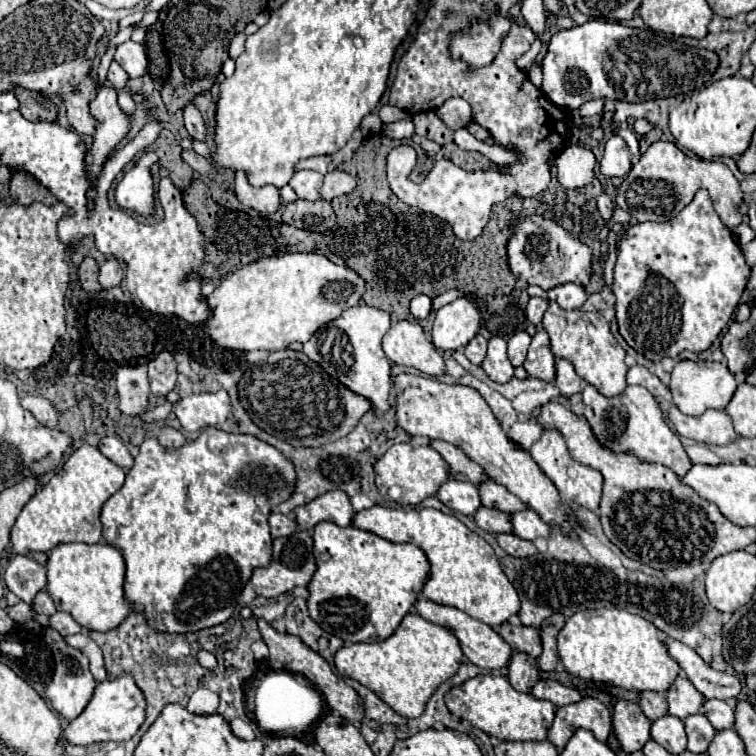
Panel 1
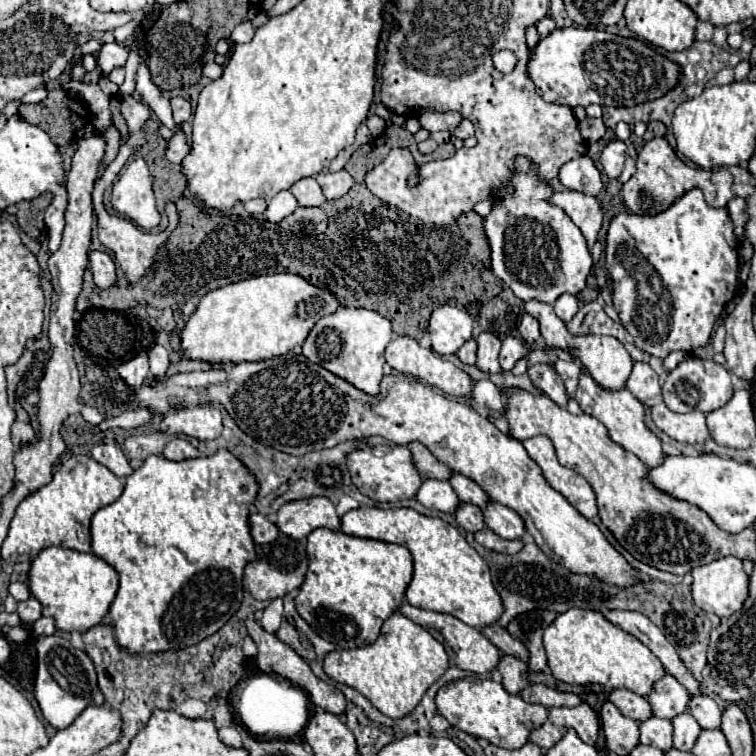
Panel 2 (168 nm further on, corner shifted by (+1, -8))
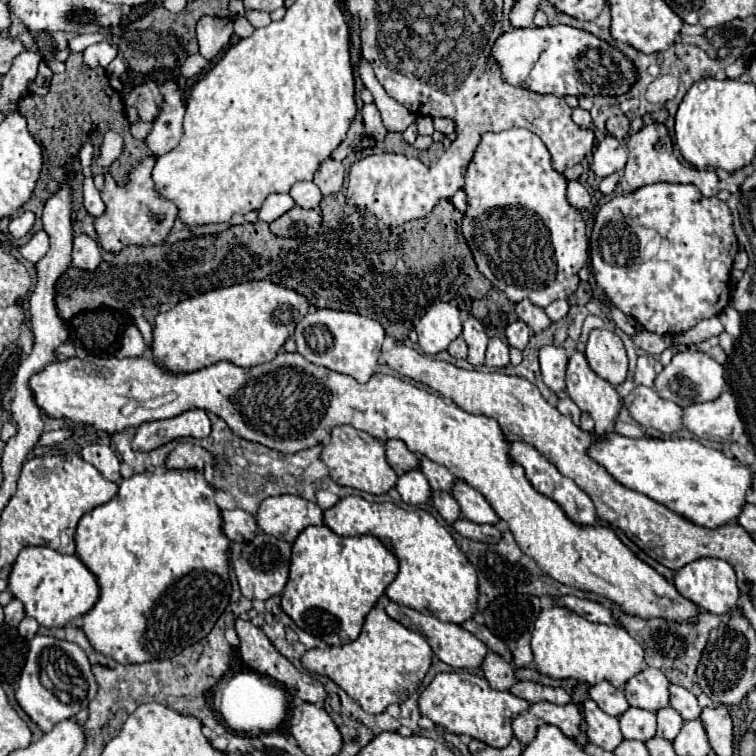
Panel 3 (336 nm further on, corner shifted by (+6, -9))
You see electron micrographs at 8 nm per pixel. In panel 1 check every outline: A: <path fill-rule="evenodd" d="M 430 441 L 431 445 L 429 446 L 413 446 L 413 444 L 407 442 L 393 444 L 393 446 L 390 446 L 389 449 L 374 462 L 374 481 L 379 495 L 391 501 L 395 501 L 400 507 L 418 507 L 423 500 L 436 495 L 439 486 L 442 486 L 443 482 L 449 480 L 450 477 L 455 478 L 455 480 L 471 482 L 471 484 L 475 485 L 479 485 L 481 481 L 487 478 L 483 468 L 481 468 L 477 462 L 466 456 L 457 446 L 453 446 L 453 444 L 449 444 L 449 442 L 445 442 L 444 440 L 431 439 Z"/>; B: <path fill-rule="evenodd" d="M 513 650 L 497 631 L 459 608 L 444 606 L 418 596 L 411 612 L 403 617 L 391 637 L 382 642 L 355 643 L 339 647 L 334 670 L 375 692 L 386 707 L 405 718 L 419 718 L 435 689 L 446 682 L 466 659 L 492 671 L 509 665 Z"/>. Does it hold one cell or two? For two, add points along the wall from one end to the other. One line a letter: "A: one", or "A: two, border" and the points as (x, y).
A: two, border (429, 445), (444, 461), (450, 476)
B: two, border (411, 611), (438, 625), (444, 625), (458, 641), (464, 658)

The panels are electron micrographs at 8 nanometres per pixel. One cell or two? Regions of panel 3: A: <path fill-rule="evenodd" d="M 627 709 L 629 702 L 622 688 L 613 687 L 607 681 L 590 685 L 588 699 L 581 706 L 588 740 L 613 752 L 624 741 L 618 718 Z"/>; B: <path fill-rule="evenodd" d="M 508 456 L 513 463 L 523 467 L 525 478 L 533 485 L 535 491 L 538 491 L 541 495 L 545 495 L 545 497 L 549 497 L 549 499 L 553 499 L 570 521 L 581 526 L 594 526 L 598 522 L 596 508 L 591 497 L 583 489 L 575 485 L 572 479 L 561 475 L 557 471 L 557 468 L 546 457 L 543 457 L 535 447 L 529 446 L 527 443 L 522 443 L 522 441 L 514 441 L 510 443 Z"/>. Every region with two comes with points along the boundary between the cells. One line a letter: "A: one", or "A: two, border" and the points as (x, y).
A: two, border (588, 698), (607, 714), (614, 715), (617, 718)
B: one

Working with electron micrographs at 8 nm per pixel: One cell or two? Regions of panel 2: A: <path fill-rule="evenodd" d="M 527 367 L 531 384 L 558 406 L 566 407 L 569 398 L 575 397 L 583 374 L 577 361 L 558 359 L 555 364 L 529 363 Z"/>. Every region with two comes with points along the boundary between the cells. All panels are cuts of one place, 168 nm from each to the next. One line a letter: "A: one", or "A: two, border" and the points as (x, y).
A: two, border (553, 364), (555, 371), (561, 379), (565, 393), (569, 397)

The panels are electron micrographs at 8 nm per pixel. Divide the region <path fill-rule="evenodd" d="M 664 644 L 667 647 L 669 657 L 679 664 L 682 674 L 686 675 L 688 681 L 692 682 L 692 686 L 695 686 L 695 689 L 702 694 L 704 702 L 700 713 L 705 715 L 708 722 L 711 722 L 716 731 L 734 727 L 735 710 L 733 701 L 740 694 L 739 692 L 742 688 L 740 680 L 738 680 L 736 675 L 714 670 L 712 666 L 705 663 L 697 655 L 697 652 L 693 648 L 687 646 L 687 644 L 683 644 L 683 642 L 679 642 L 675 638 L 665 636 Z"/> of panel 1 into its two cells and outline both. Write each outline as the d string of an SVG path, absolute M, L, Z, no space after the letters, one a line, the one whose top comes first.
M665 636L664 644L669 657L679 664L682 674L686 675L688 681L692 682L692 686L695 686L704 699L735 701L742 688L736 675L714 670L693 648L675 638Z
M717 698L704 699L700 713L705 715L716 731L734 727L735 710L733 702Z

